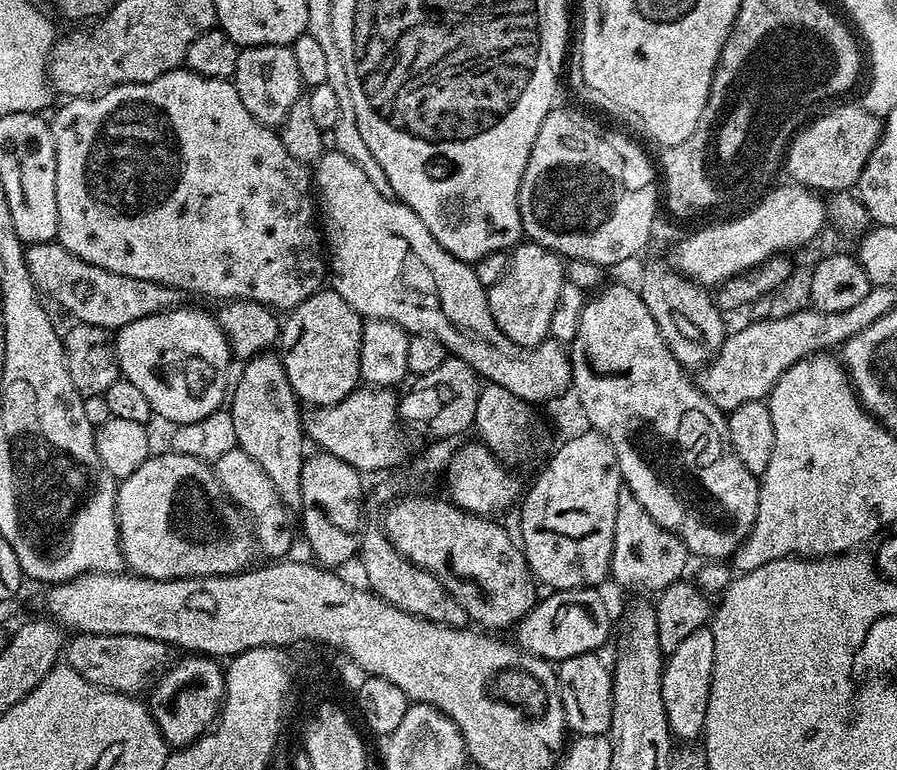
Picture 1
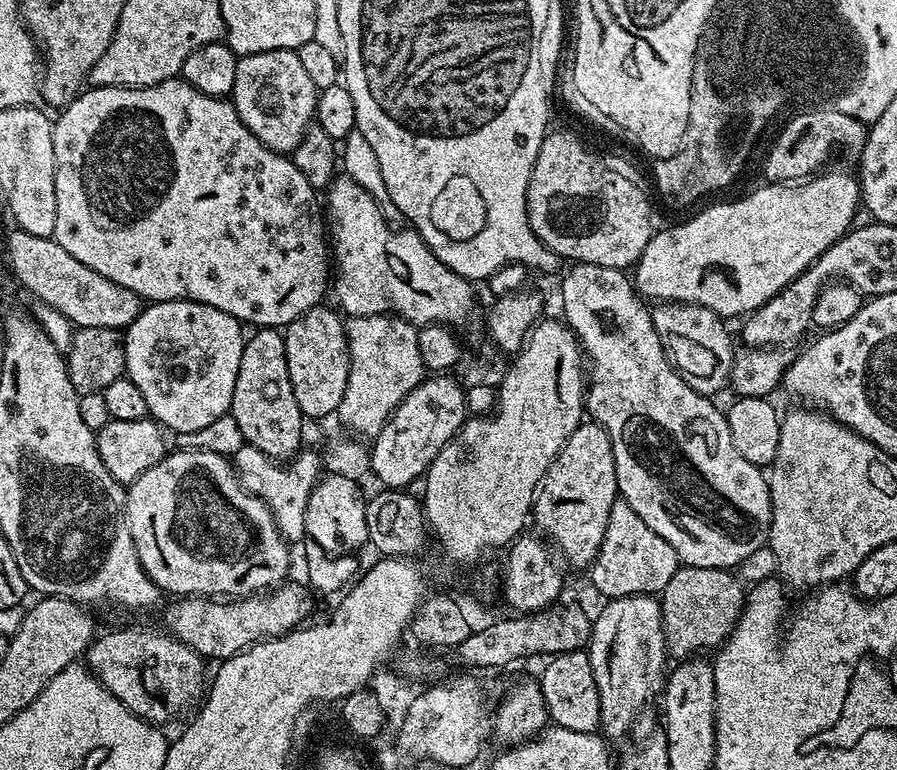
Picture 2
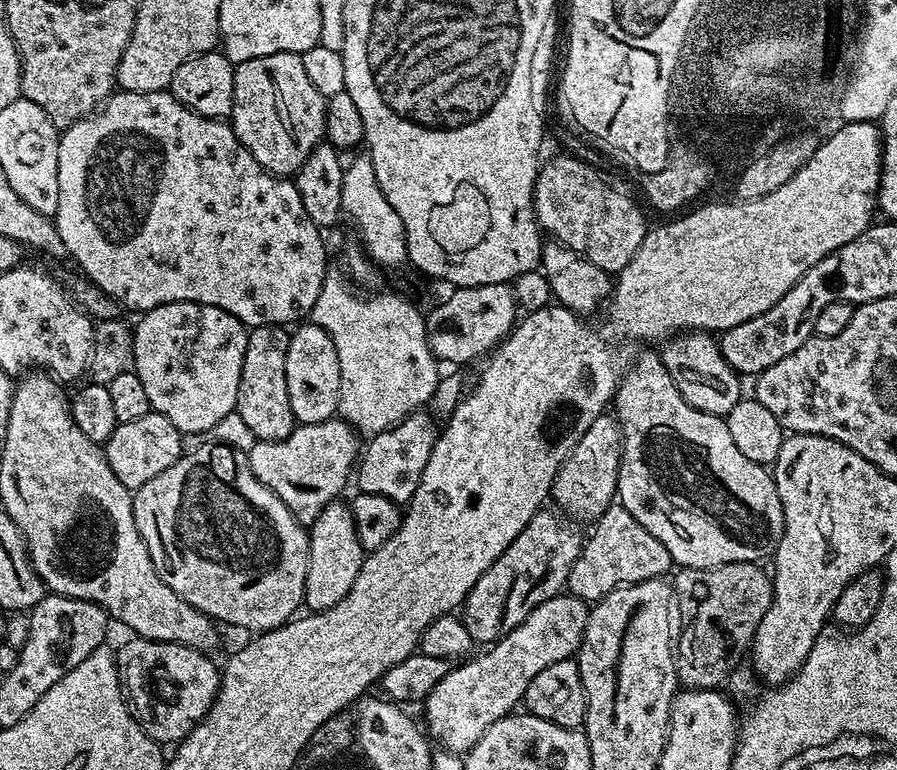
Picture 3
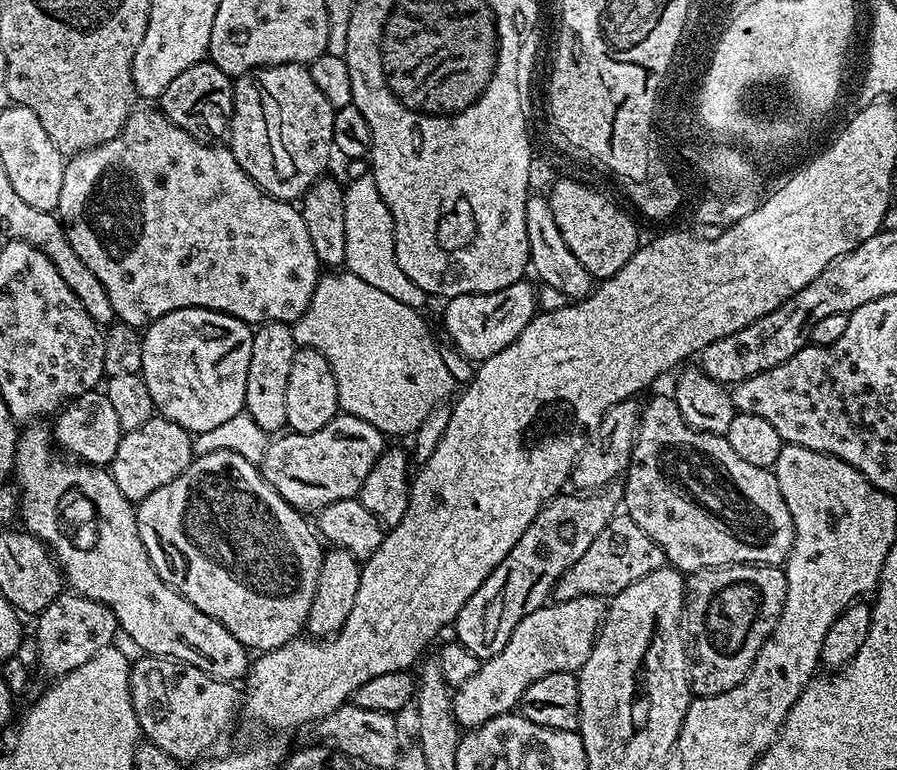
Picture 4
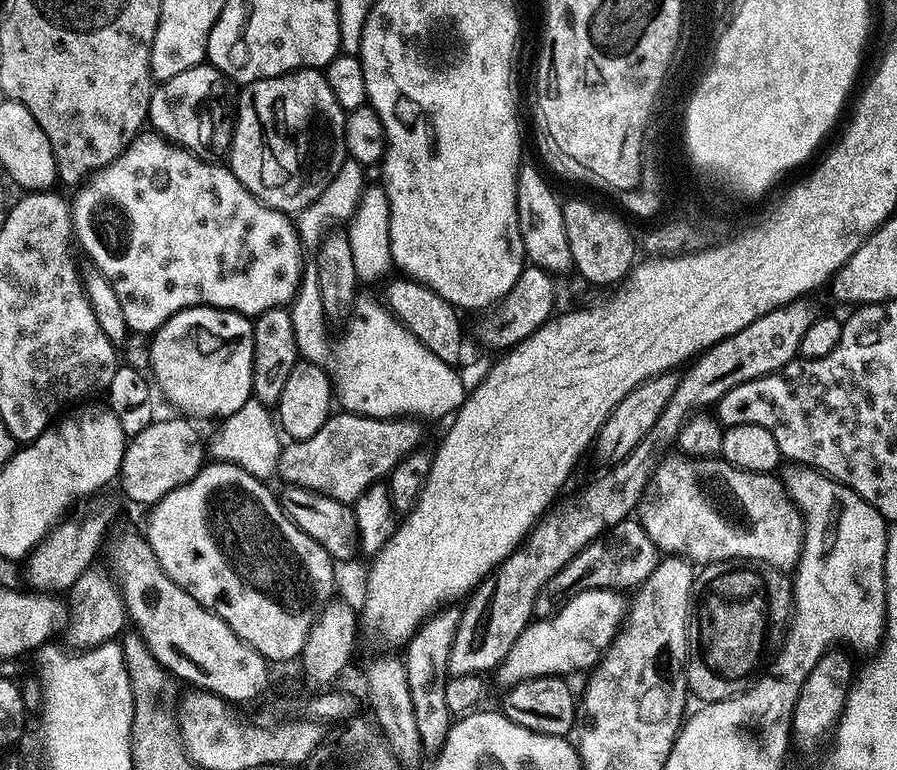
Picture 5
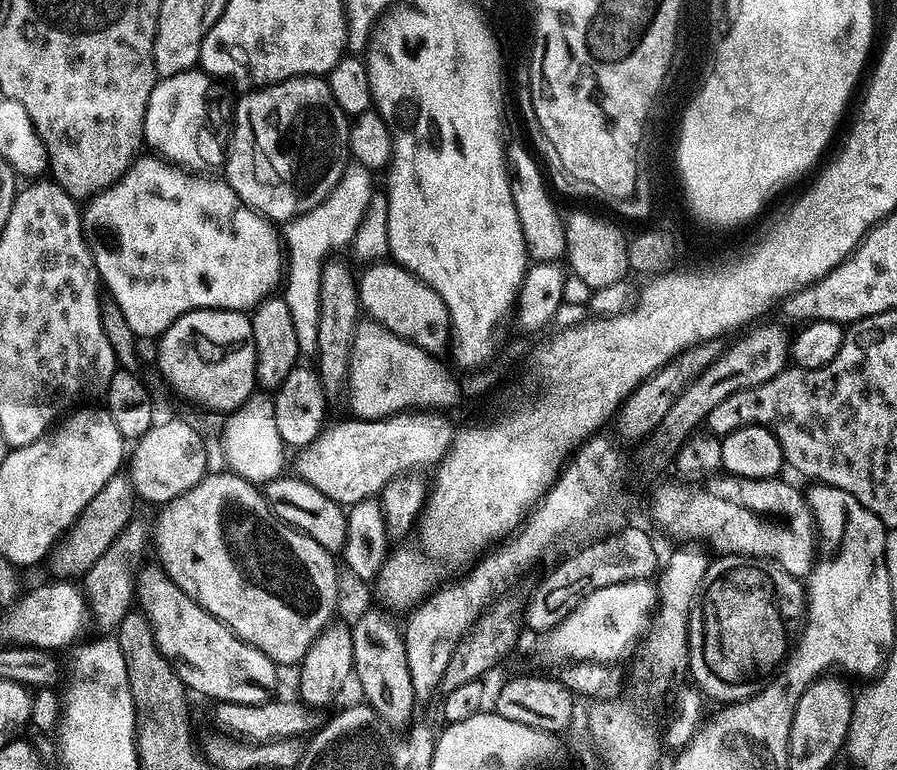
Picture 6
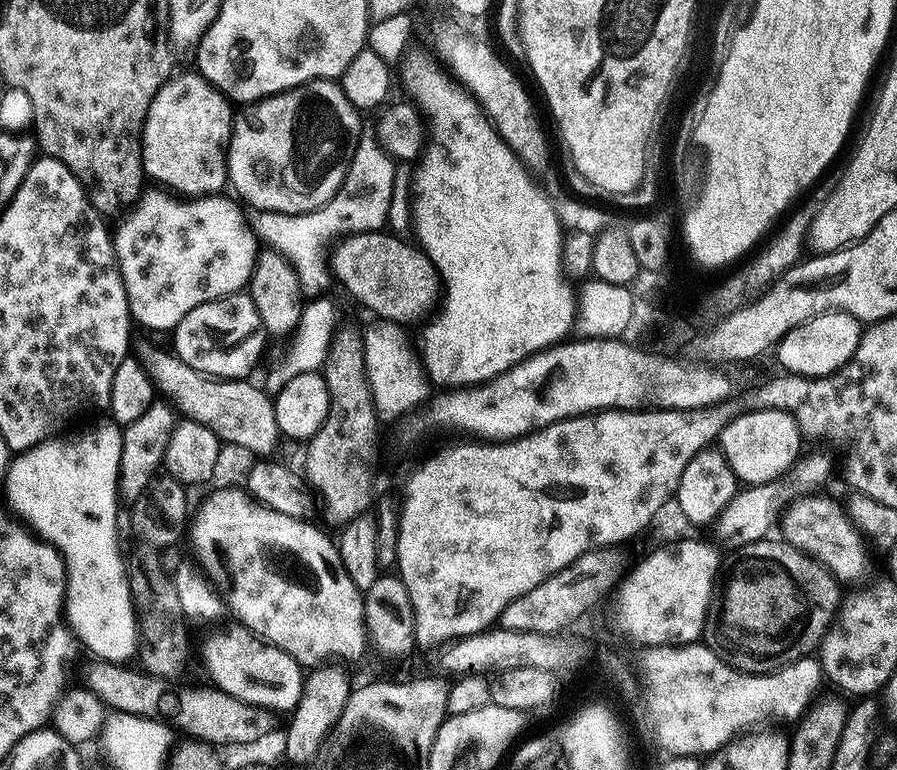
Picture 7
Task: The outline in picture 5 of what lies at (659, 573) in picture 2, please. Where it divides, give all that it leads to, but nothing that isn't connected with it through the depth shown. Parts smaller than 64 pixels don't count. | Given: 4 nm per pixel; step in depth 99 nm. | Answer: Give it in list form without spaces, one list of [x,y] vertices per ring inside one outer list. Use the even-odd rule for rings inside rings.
[[[624,519],[593,540],[591,544],[586,545],[562,571],[554,574],[554,578],[550,578],[542,593],[543,603],[548,603],[552,610],[559,610],[564,607],[567,600],[572,600],[579,592],[586,590],[635,589],[643,584],[646,578],[650,578],[657,563],[656,543],[648,537],[639,519]]]

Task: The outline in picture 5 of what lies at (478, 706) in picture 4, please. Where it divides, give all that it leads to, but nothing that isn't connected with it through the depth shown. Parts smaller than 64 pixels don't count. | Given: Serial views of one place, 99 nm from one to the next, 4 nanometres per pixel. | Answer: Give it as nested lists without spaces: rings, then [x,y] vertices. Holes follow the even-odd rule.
[[[613,589],[586,590],[567,600],[564,607],[552,614],[549,620],[533,619],[514,642],[510,654],[506,654],[500,667],[495,669],[494,677],[502,689],[512,689],[515,684],[539,676],[567,677],[568,672],[595,668],[623,623],[626,602],[619,596]]]

